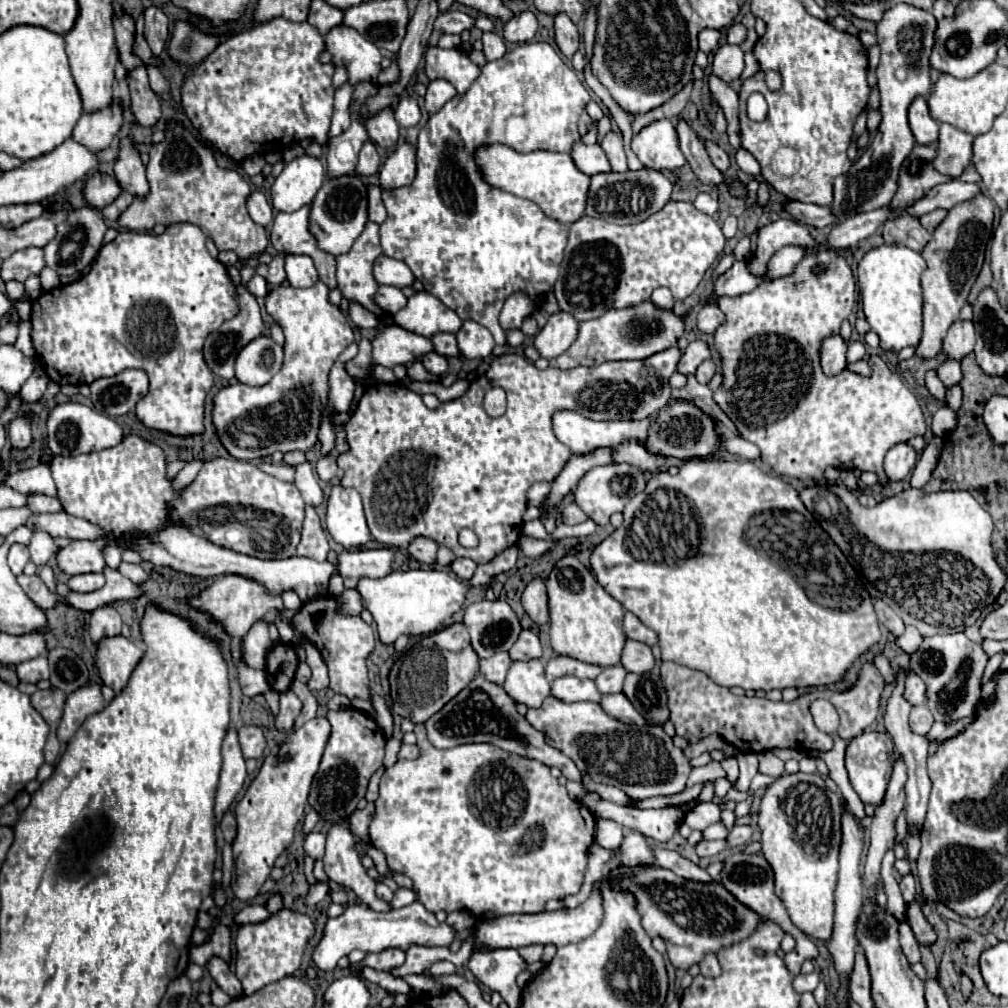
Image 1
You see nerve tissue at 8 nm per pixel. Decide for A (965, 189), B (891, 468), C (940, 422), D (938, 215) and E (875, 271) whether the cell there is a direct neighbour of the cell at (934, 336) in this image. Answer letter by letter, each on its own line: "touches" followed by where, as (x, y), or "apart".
A: touches (966, 200)
B: apart
C: apart
D: touches (941, 222)
E: touches (923, 298)

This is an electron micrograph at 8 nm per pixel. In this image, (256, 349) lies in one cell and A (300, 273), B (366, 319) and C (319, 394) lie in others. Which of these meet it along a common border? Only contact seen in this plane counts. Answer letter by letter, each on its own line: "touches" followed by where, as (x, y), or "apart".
A: apart
B: apart
C: touches (271, 378)

